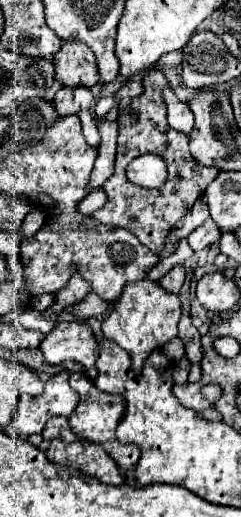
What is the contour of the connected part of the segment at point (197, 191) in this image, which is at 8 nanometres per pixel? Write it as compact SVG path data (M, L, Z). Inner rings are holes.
M150 69L144 75L144 85L146 85L144 95L132 99L130 105L120 113L116 171L102 187L108 195L108 205L104 205L104 209L94 213L92 217L100 219L100 223L106 225L130 229L140 239L142 245L146 245L152 253L160 255L168 233L190 211L194 201L204 195L204 189L216 179L220 171L216 167L200 165L188 149L188 137L166 123L166 103L162 91L164 87L168 87L168 79L164 77L164 73ZM144 153L156 153L164 159L168 167L168 179L162 187L146 189L128 181L126 177L128 163Z

